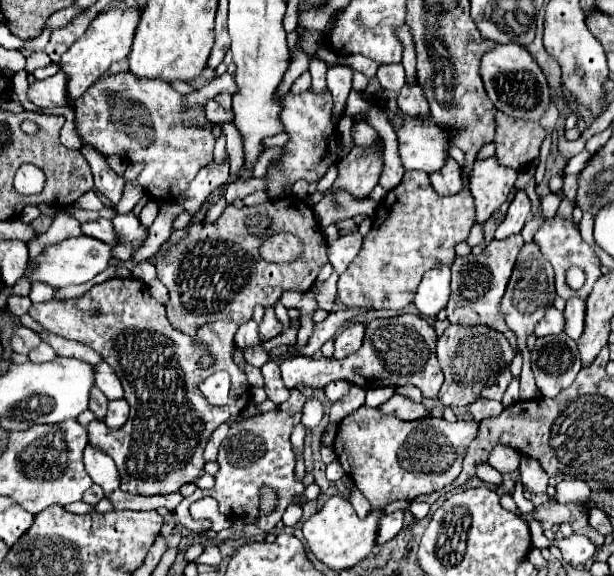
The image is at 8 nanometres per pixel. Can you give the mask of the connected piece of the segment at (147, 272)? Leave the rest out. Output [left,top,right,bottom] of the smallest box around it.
[133,264,155,282]

